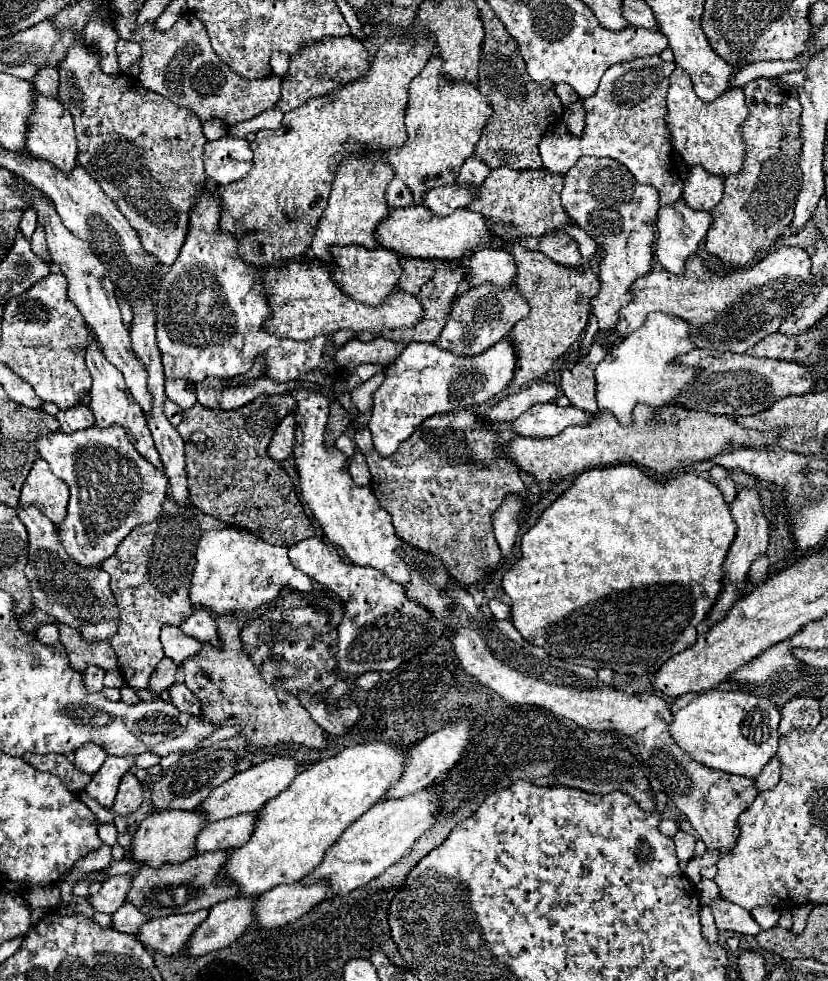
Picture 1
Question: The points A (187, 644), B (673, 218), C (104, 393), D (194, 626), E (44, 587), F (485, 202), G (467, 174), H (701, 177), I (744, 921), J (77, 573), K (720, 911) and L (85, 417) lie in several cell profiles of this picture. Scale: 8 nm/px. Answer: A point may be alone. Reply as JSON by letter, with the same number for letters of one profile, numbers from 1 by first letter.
{"A":1,"B":2,"C":3,"D":4,"E":5,"F":6,"G":7,"H":8,"I":9,"J":5,"K":9,"L":10}

